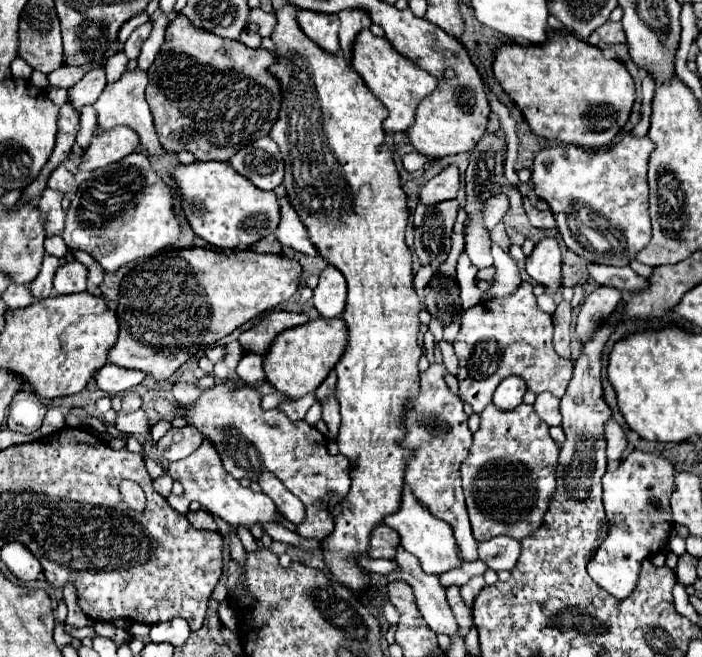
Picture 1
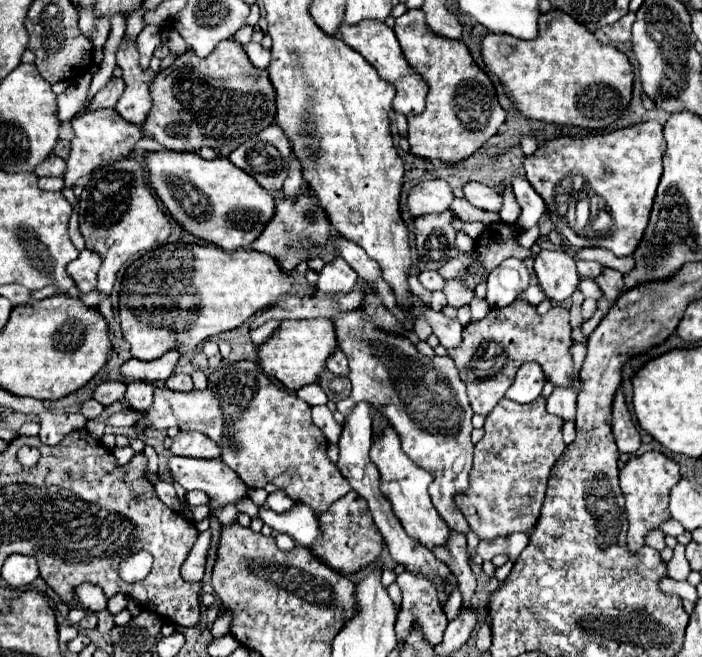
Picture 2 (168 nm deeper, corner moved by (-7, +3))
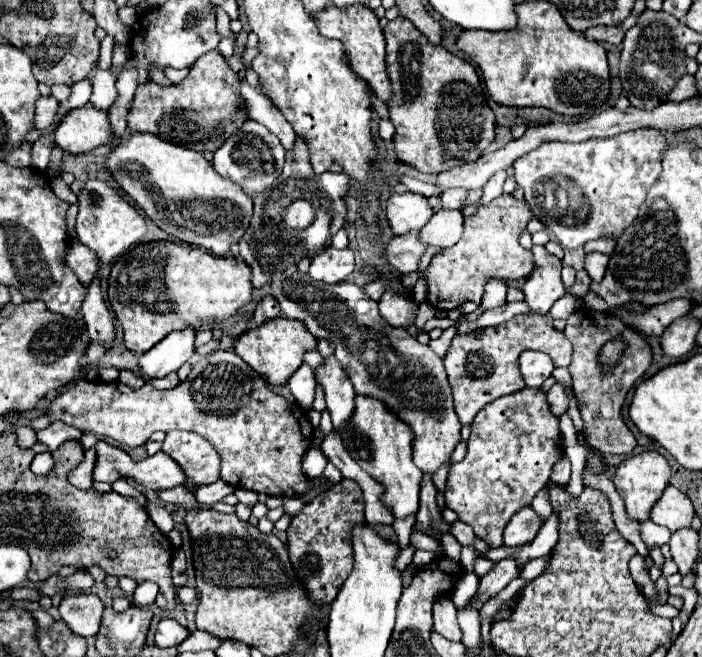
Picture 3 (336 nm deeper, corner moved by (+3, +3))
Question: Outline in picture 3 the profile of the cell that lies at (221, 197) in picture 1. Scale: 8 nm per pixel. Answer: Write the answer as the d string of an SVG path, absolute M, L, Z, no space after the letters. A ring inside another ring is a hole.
M132 134L128 140L116 144L114 152L106 158L106 166L148 218L186 244L226 256L250 226L252 198L238 184L232 184L232 180L218 176L212 164L196 150L164 142L150 134Z

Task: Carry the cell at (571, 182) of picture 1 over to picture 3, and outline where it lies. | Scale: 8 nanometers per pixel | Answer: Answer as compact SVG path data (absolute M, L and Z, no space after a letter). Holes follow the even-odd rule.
M640 128L634 132L624 132L612 138L590 138L582 144L544 144L534 152L518 158L514 162L514 178L516 184L524 188L526 204L532 214L546 226L546 230L564 246L576 248L584 246L588 240L598 238L618 238L638 216L638 208L642 206L650 186L656 182L660 174L660 154L666 148L666 138L654 128ZM554 176L568 176L576 182L580 192L544 192L544 182Z

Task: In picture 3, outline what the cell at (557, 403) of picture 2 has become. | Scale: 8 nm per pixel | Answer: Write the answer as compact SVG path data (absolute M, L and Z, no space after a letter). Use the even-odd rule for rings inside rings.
M554 384L550 390L548 390L548 404L550 404L550 412L554 416L562 416L568 408L568 400L566 400L566 394L564 394L564 388L562 384Z

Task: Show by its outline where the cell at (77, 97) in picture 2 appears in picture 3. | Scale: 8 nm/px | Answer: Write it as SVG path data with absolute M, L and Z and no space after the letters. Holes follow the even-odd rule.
M42 96L36 104L36 128L38 130L46 130L52 122L54 122L54 116L58 112L58 102L54 96Z

